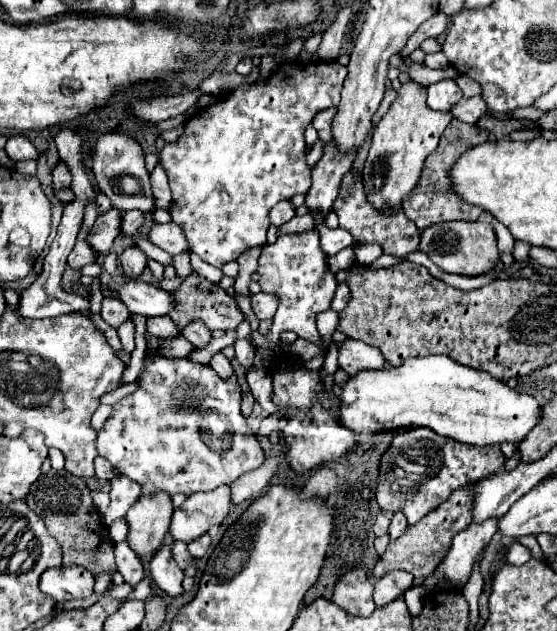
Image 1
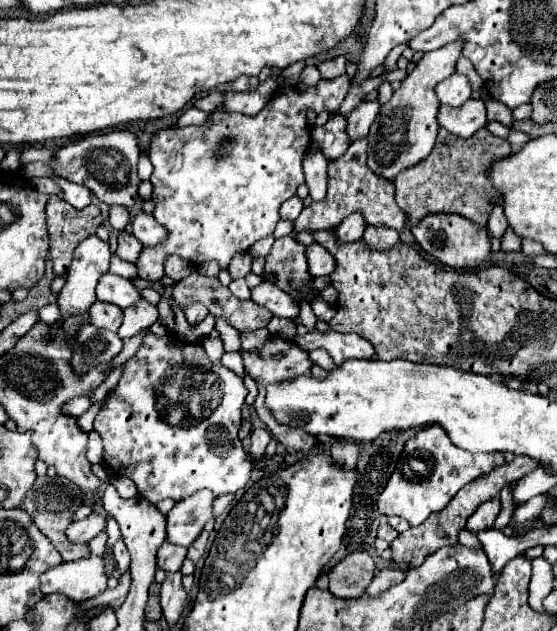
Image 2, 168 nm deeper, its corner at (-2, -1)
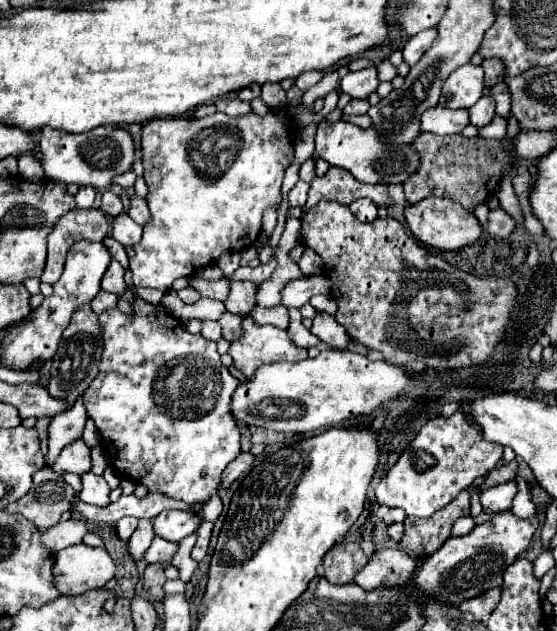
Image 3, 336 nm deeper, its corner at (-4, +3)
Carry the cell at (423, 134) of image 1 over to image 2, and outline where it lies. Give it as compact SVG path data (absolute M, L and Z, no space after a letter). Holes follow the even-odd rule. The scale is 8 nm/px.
M458 41L446 47L440 47L438 51L424 53L416 69L402 81L402 87L394 91L390 101L384 103L384 107L380 109L368 135L368 167L376 175L388 181L394 181L398 173L420 163L434 149L436 135L440 129L438 117L436 117L440 103L436 99L434 85L454 73L456 59L460 57L460 45L462 43Z

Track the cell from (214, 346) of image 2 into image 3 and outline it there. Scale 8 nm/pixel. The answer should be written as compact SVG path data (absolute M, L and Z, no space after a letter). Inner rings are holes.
M202 321L202 337L210 339L210 341L218 341L220 335L220 323L218 321Z

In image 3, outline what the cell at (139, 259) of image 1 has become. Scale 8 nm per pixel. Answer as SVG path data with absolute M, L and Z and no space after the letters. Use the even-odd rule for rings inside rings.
M120 213L112 221L112 237L118 243L122 243L124 247L126 245L136 245L142 237L142 227L136 221L132 221L126 213Z

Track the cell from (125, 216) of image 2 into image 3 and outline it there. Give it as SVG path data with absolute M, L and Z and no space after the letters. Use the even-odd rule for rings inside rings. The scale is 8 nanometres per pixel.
M104 191L102 193L102 211L108 213L108 215L112 215L112 217L116 217L118 213L122 213L124 209L122 209L120 197L116 193L112 193L112 191Z

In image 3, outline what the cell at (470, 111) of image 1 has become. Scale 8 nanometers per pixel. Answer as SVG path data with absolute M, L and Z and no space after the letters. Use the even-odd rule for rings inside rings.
M430 107L420 117L420 129L434 135L454 135L460 133L468 125L466 109L446 109L446 107Z

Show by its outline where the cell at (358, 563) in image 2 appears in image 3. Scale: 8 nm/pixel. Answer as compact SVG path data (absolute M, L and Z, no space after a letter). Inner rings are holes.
M338 543L324 557L324 577L336 585L350 583L366 561L368 557L362 553L358 543Z

